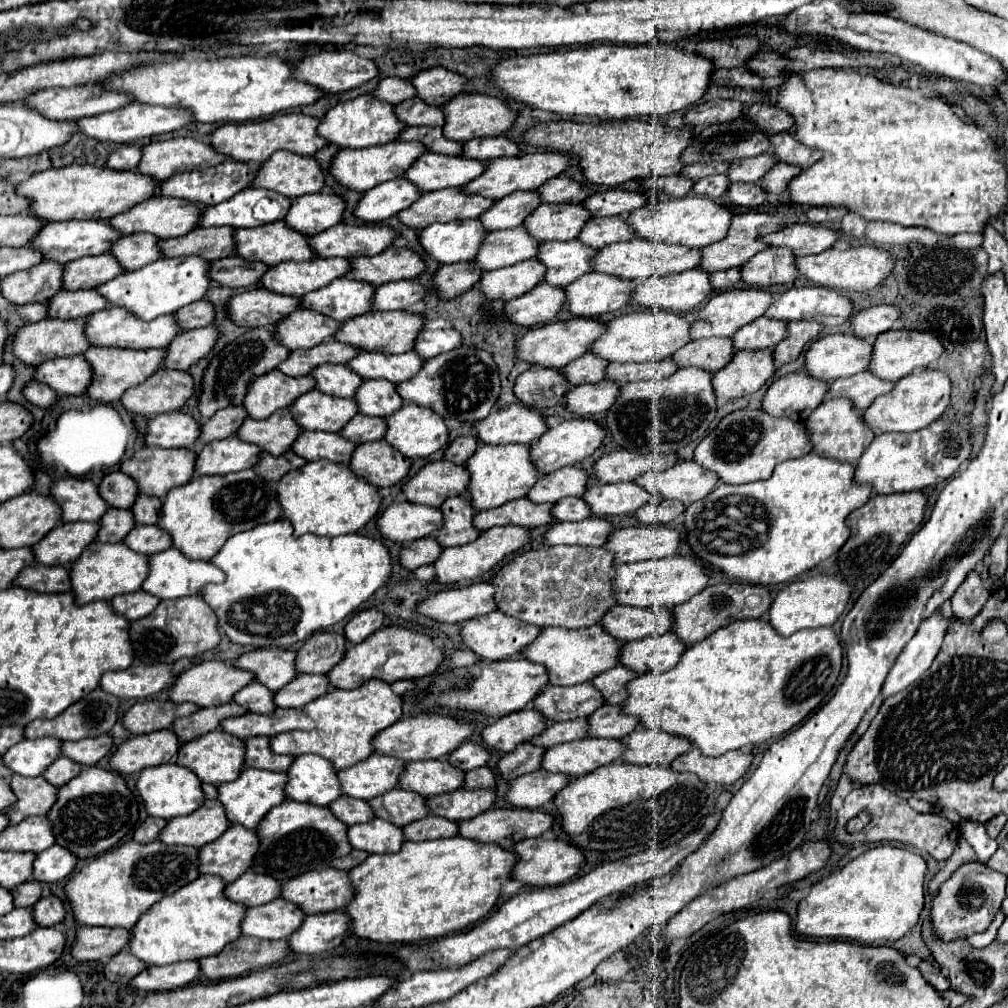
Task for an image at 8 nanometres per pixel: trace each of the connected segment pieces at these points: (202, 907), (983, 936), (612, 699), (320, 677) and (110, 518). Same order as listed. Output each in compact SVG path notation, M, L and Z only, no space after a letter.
M198 876L172 896L166 896L140 916L130 930L128 950L148 966L164 966L182 960L198 960L220 952L240 936L244 906L224 896L224 882L218 876Z
M1000 909L996 913L996 916L992 921L992 924L990 924L990 926L988 927L988 930L970 936L967 939L968 943L974 948L982 948L989 945L994 941L997 931L1001 926L1002 922L1004 921L1004 919L1005 919L1005 914L1003 913L1002 909Z
M618 664L618 666L598 674L596 678L592 678L590 684L600 690L606 704L622 704L626 700L626 684L634 676L636 674L628 672L628 668L620 668L620 664Z
M300 674L290 684L274 692L274 704L278 708L302 708L304 704L326 694L330 688L324 674Z
M108 508L100 520L100 530L96 542L122 542L124 536L132 530L132 512Z

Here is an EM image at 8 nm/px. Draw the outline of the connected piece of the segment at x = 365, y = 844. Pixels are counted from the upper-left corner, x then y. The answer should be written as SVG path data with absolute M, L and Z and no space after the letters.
M374 818L370 822L350 826L348 842L354 850L364 850L368 854L388 854L400 850L404 836L402 828Z

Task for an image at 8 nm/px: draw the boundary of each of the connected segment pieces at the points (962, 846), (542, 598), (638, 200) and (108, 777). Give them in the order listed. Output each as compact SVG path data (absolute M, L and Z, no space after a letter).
M962 835L959 836L958 843L950 859L946 860L946 866L934 876L934 880L930 882L930 894L936 894L938 886L949 878L962 864L966 862L979 861L976 857L974 849L965 841Z
M552 546L552 548L540 548L540 550L530 550L530 552L522 552L518 556L514 556L512 560L508 560L504 566L500 566L500 570L496 572L492 584L494 584L494 602L498 606L498 610L502 610L504 614L528 624L528 622L544 622L544 626L538 628L546 628L546 626L562 626L562 628L584 628L582 622L578 624L576 620L598 620L616 604L612 600L612 572L614 572L614 564L612 564L614 556L612 552L608 552L606 548L590 548L590 546Z
M604 190L596 192L582 202L592 218L598 216L624 216L646 204L646 196L640 192L626 190Z
M90 766L58 788L58 800L46 816L52 824L56 844L70 850L78 860L88 860L114 848L128 836L138 822L138 810L140 800L126 788L120 774Z

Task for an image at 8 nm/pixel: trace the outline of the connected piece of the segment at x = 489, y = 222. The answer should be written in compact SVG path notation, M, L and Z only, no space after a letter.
M512 192L502 200L496 200L494 206L478 216L478 220L486 232L516 228L536 206L540 206L536 192Z

